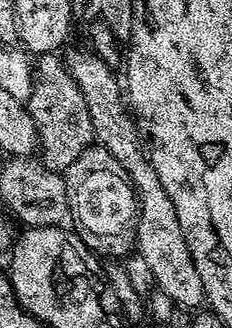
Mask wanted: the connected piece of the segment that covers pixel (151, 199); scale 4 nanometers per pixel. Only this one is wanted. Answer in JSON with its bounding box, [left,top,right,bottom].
[66,49,205,310]

